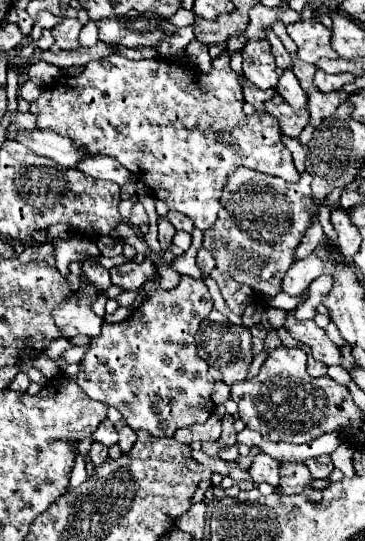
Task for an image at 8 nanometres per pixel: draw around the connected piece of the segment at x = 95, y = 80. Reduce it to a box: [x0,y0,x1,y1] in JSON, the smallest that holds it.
[30,54,300,230]

